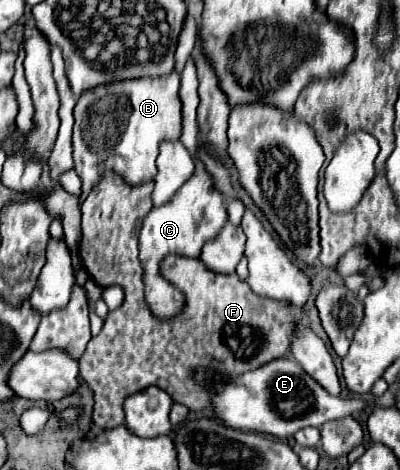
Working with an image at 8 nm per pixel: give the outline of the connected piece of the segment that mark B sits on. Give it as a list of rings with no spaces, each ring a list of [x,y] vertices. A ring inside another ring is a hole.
[[[173,70],[169,76],[147,76],[135,80],[113,82],[105,86],[97,86],[85,92],[73,110],[75,126],[73,126],[73,162],[75,172],[81,178],[81,192],[87,196],[93,186],[101,180],[103,170],[117,172],[127,184],[147,184],[155,178],[157,154],[159,144],[163,140],[179,140],[183,114],[181,114],[181,100],[179,100],[179,74]]]

